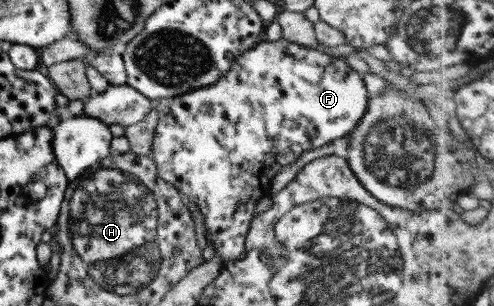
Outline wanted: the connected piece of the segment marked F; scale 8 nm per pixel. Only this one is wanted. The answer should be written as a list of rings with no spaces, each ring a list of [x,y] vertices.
[[[283,38],[276,41],[261,39],[253,48],[249,48],[245,54],[241,54],[235,64],[229,68],[219,80],[205,87],[199,87],[191,92],[172,97],[170,100],[170,111],[158,121],[155,136],[152,144],[152,159],[158,168],[158,175],[169,184],[178,188],[185,196],[199,207],[203,214],[206,232],[206,240],[214,244],[217,256],[222,260],[235,260],[241,257],[246,251],[246,236],[255,216],[255,206],[268,190],[272,180],[282,168],[295,162],[301,154],[314,148],[321,148],[332,143],[335,139],[348,137],[351,131],[359,125],[368,107],[368,90],[364,80],[355,70],[352,70],[343,59],[328,56],[319,50],[306,47]]]

